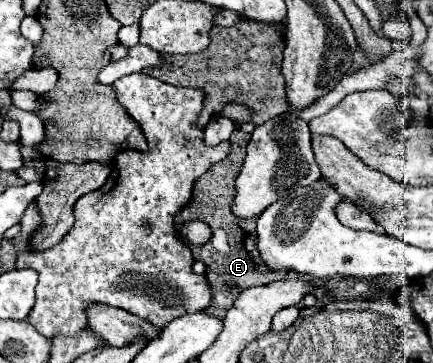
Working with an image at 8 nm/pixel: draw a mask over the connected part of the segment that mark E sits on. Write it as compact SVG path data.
M236 130L230 136L230 152L228 156L214 164L204 176L200 176L194 184L190 202L174 216L176 224L184 224L186 220L202 220L210 224L212 238L204 246L190 246L194 260L200 260L206 264L206 280L212 286L212 300L210 306L204 310L210 316L224 318L226 312L232 308L232 302L240 296L244 288L252 286L264 286L274 280L284 280L288 276L288 270L270 270L258 252L258 238L256 238L256 218L240 218L232 212L232 202L236 196L236 176L240 174L240 166L246 156L246 144L250 140L250 134Z

